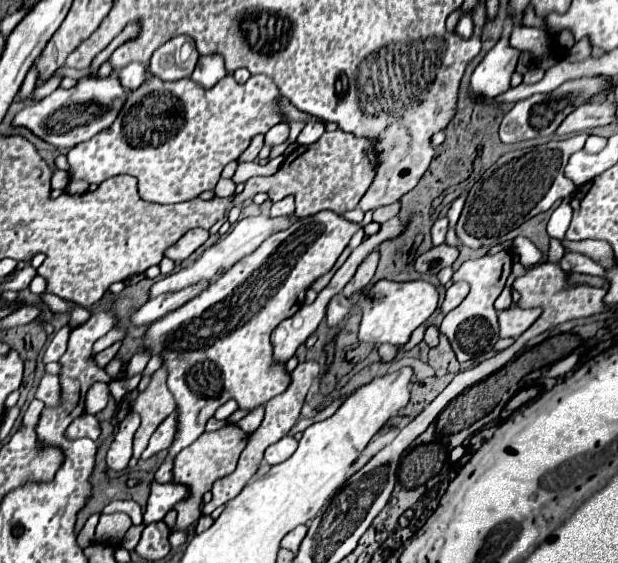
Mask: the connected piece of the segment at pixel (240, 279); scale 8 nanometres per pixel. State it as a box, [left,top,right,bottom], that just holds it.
[142,212,362,484]

